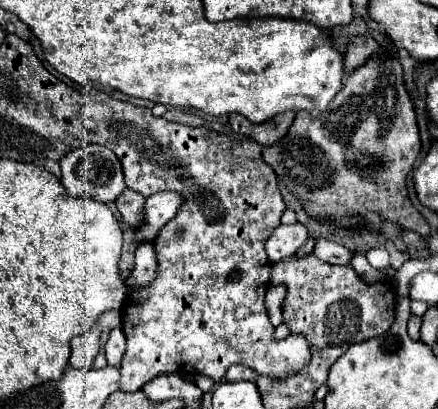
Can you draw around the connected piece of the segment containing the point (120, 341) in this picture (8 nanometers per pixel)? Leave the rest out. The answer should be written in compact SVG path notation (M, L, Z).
M117 325L111 329L107 345L105 345L105 355L107 355L109 365L119 365L123 351L125 351L125 333L123 333L121 325Z

